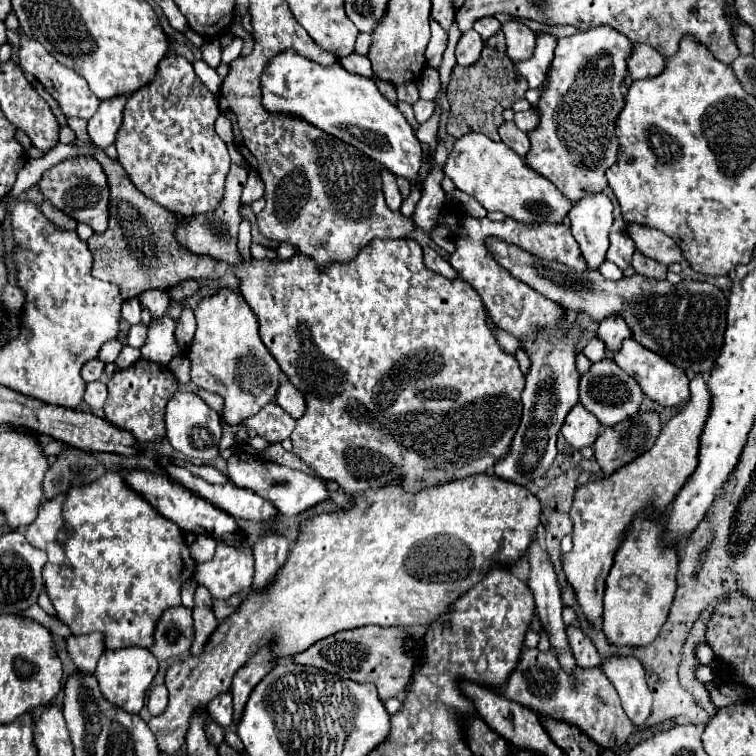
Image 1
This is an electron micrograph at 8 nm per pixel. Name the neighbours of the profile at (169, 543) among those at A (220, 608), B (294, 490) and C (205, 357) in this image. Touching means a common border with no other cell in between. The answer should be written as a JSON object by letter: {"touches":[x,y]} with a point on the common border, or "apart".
{"A":"apart","B":"apart","C":"apart"}

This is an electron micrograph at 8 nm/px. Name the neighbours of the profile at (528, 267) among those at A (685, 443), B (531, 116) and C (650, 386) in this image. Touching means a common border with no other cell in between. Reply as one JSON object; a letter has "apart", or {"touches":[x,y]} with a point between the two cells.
{"A":{"touches":[700,373]},"B":"apart","C":{"touches":[660,355]}}

